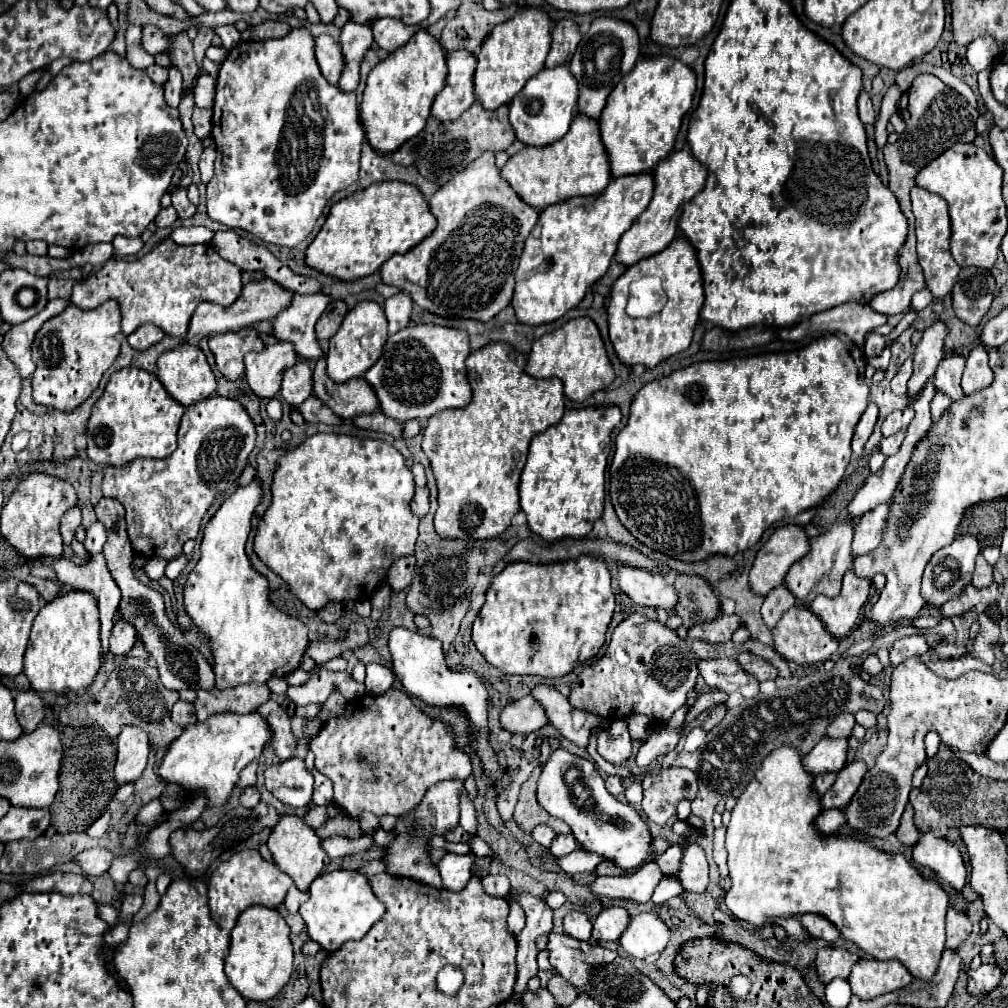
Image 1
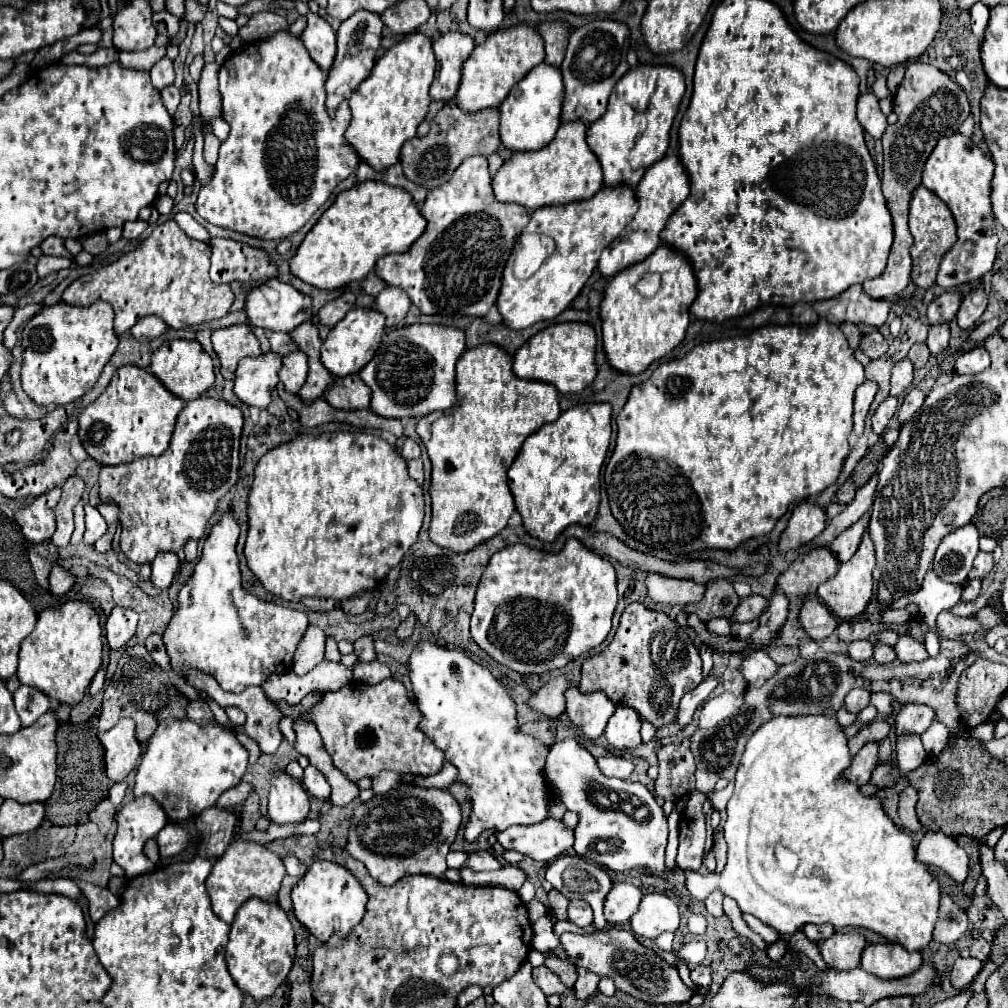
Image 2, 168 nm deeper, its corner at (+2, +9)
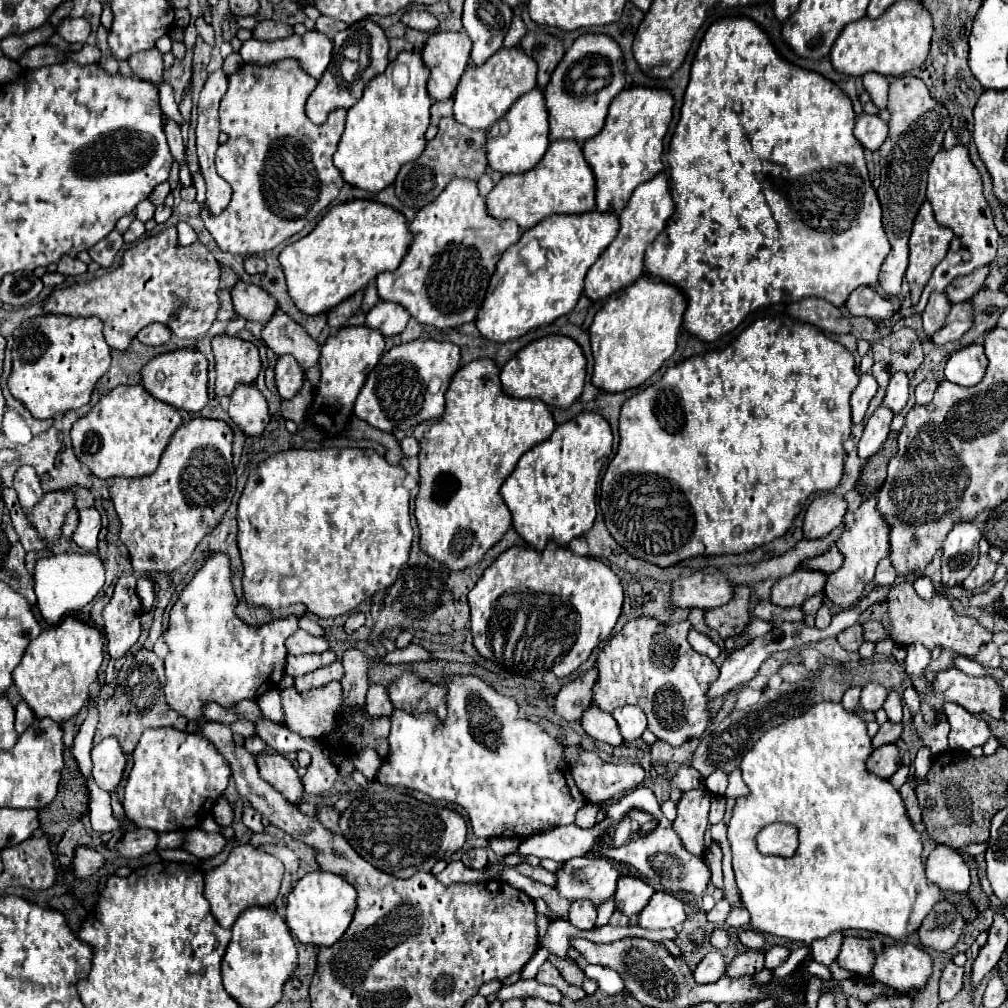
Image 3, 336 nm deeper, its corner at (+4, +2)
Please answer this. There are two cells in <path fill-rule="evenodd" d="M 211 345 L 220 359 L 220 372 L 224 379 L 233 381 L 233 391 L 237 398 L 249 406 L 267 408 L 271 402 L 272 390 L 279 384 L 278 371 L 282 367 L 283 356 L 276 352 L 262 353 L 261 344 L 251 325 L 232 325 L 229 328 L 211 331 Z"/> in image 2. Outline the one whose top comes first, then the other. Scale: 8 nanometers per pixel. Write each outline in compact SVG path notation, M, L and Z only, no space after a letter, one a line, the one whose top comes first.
M246 324L211 331L211 345L220 359L222 377L229 380L235 379L235 370L242 358L263 354L251 325Z
M271 351L242 358L235 370L235 379L232 380L234 394L249 406L267 408L272 390L279 384L278 371L282 362L283 356Z

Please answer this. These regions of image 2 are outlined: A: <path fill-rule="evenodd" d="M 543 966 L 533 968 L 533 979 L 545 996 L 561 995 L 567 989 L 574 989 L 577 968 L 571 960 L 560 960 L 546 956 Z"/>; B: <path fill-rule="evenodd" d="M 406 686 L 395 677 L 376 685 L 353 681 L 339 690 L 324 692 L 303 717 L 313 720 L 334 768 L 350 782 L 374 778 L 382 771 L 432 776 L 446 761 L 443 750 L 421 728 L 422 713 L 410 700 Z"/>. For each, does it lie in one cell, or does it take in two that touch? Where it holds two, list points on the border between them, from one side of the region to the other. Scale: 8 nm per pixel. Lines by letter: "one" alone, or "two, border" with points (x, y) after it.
A: two, border (543, 966), (549, 969), (567, 988)
B: one

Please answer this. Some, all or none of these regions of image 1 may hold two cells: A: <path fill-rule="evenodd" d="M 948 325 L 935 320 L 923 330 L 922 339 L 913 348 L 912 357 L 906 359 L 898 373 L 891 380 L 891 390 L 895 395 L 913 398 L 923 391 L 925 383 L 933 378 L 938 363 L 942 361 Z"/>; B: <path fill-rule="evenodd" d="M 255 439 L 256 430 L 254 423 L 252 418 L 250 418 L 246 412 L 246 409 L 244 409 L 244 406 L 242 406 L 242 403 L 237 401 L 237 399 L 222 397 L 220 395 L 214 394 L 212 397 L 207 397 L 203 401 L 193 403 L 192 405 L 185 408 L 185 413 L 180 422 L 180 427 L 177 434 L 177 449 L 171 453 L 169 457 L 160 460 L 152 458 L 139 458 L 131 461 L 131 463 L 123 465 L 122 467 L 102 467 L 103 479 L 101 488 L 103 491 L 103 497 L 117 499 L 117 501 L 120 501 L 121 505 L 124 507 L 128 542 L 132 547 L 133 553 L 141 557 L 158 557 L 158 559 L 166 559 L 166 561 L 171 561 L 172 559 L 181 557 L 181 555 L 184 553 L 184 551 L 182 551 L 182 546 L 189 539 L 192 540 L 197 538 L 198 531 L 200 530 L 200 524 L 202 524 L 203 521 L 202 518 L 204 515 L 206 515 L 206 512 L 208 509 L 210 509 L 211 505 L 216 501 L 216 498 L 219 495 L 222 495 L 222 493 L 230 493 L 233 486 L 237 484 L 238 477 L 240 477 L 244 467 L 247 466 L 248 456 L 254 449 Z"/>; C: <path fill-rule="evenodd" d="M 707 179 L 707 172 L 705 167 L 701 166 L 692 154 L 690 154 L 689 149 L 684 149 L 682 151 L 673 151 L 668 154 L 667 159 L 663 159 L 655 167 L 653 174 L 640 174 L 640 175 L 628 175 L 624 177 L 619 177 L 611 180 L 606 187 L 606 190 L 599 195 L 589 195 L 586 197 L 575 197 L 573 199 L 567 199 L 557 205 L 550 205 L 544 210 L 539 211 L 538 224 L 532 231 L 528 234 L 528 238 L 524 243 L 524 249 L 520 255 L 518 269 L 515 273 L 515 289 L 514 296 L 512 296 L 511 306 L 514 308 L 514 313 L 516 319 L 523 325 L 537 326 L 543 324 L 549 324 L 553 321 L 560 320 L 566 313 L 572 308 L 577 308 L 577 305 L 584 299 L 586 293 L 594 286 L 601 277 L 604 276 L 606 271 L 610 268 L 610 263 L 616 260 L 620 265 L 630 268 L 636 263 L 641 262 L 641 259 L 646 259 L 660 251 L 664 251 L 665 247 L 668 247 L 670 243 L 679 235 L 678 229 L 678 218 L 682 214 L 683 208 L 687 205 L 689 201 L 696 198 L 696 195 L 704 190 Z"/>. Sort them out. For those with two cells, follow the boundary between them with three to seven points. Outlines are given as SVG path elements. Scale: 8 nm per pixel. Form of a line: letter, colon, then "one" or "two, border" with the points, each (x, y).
A: two, border (912, 357), (912, 371), (907, 381), (906, 393), (908, 395)
B: one
C: two, border (653, 174), (653, 192), (649, 202), (621, 235), (613, 254), (613, 259)

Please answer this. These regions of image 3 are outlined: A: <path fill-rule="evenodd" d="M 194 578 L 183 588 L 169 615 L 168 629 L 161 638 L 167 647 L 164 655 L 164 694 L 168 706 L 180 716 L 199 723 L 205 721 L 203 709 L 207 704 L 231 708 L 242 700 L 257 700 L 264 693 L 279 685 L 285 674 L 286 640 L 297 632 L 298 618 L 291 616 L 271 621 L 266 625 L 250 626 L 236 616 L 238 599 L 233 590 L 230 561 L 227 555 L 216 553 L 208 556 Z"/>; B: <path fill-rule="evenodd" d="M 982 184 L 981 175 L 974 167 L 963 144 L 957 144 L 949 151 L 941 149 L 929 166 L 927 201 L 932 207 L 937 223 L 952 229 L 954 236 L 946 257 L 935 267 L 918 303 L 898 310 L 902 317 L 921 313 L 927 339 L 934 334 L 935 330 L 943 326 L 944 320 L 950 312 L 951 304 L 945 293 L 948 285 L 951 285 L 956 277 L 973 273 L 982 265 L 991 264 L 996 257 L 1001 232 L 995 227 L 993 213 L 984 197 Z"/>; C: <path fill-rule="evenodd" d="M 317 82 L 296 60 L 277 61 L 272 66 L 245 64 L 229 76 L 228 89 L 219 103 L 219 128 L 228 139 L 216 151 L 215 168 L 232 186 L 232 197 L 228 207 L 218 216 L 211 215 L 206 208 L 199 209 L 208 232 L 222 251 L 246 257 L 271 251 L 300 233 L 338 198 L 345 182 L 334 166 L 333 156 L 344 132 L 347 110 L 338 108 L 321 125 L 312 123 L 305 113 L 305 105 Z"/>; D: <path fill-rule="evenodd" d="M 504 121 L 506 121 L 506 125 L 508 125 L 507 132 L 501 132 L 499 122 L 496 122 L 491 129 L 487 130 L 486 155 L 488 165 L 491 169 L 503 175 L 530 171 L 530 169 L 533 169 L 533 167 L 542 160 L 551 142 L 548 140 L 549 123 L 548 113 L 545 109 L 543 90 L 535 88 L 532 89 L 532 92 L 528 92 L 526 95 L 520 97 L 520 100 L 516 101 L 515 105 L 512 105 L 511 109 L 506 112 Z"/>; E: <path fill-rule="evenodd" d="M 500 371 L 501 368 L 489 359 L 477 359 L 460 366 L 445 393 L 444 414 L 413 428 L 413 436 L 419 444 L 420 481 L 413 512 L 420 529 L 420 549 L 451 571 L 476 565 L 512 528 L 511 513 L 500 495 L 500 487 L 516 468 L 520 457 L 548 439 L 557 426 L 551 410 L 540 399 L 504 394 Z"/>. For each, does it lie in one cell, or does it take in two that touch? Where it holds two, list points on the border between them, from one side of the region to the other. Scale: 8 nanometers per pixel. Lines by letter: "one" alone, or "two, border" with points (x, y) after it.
A: one
B: two, border (944, 291), (935, 289), (927, 298), (921, 314)
C: one
D: one
E: one

